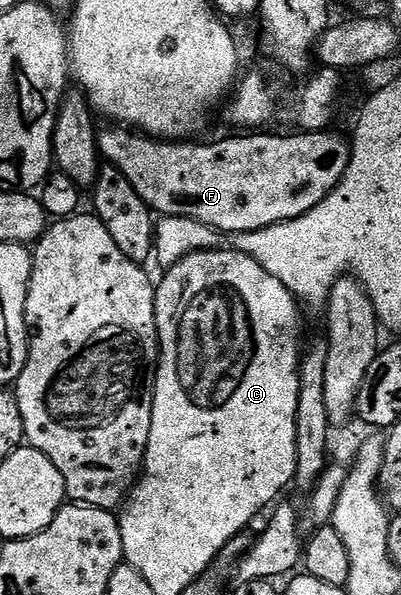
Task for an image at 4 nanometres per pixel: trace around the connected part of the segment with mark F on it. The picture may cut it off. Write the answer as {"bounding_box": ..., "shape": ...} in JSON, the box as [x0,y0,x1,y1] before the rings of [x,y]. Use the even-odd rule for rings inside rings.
{"bounding_box":[96,124,352,235],"shape":[[[108,124],[108,127],[101,129],[96,136],[96,142],[100,146],[100,153],[105,163],[116,166],[134,186],[135,192],[142,200],[160,216],[182,216],[190,220],[198,220],[210,228],[220,231],[221,235],[237,234],[238,232],[254,232],[267,226],[273,226],[279,222],[289,222],[295,218],[301,218],[310,208],[322,204],[326,196],[342,180],[346,168],[350,164],[352,148],[347,137],[339,138],[328,130],[314,130],[311,132],[299,132],[300,134],[288,134],[283,138],[280,134],[264,134],[268,132],[248,132],[245,138],[224,138],[221,142],[204,142],[199,146],[196,140],[161,140],[151,136],[145,136],[135,129],[119,124]]]}

